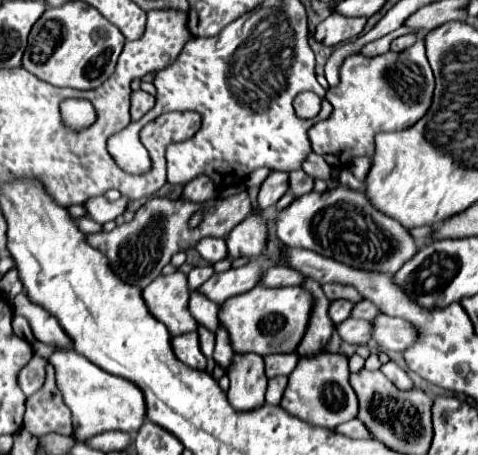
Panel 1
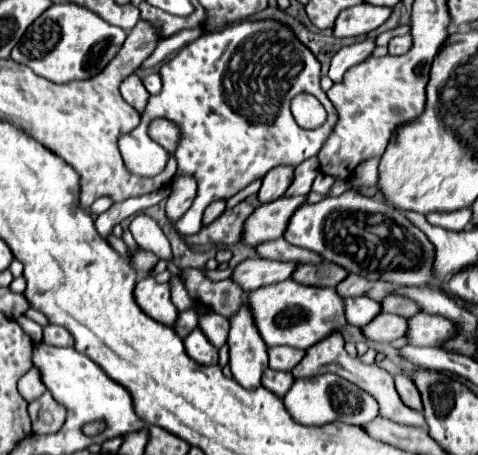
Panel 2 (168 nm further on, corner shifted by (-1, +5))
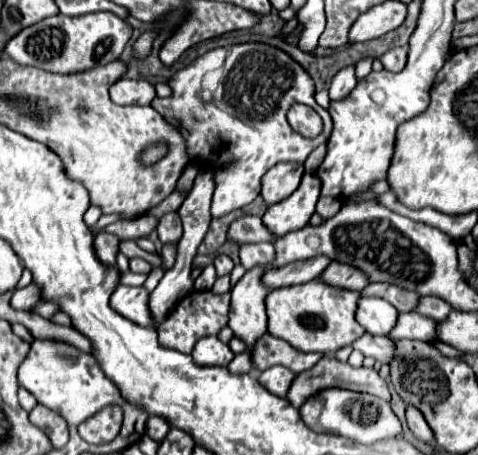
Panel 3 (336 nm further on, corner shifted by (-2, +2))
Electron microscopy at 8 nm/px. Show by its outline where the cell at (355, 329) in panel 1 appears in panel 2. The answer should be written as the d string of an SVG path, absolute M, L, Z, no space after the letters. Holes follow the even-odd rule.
M381 314L369 328L363 328L365 336L375 342L393 342L397 338L403 338L407 334L407 318L399 314Z

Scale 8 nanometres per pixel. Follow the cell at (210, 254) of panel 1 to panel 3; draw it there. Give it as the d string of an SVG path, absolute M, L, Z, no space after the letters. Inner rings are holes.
M218 255L214 259L214 267L216 267L216 273L222 277L222 275L228 275L232 271L234 263L232 263L232 259L228 255Z

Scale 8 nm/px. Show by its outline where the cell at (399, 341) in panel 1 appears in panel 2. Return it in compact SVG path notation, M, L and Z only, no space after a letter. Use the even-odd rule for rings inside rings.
M419 312L417 316L409 318L407 338L413 346L441 346L453 336L457 336L457 332L459 328L449 318Z

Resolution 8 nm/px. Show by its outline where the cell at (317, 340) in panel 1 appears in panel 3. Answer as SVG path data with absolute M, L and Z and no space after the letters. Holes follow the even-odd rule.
M322 357L310 371L304 371L304 373L298 373L294 377L294 383L290 385L290 391L288 391L288 399L294 407L300 407L310 395L318 393L320 389L326 389L326 387L342 387L342 389L350 389L350 391L358 391L358 393L370 393L370 395L376 395L380 399L386 399L390 401L390 389L386 385L386 381L376 373L376 369L368 369L368 367L352 367L348 363L340 363L336 357Z

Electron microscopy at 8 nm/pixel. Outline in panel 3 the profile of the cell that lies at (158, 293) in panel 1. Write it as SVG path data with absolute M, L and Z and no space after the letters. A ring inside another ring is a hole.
M118 285L110 305L124 315L126 319L142 325L142 327L154 327L154 317L150 311L150 293L146 291L146 287L126 287L126 285Z

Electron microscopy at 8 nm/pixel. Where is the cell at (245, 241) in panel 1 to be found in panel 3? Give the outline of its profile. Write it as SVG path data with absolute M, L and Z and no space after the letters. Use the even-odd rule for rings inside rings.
M304 175L300 187L288 199L270 205L262 221L274 237L282 237L294 229L304 227L310 221L318 197L320 197L318 177Z

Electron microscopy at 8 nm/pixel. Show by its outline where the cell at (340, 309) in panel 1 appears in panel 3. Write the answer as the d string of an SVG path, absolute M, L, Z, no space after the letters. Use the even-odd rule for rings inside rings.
M362 297L358 301L356 321L370 335L388 335L388 331L396 325L398 311L384 299L378 297Z

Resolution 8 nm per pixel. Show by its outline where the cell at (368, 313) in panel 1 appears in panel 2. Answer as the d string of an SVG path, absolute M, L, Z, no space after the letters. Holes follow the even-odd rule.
M399 294L389 296L389 300L383 300L381 306L383 306L383 312L395 312L395 314L405 316L405 318L411 318L411 316L421 312L421 306L417 302L413 302L407 296L399 296Z

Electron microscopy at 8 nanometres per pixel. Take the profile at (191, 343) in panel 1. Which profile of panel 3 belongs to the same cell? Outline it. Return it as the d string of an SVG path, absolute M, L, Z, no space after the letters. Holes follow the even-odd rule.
M210 335L206 339L200 339L194 345L192 357L194 357L194 361L198 365L224 365L226 367L232 361L234 353L216 335Z

